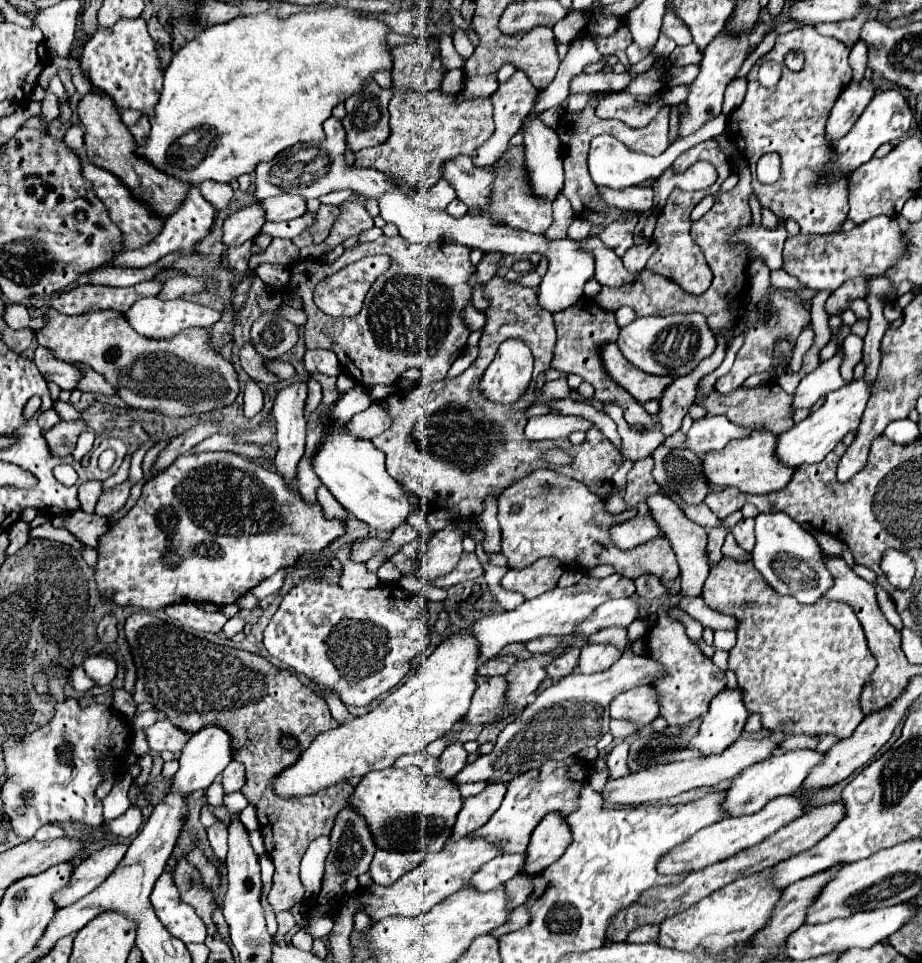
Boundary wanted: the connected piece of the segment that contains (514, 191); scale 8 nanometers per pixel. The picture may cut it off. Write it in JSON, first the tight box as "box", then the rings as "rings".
{"box":[489,147,553,233],"rings":[[[509,147],[501,157],[501,163],[495,167],[495,185],[493,185],[493,207],[489,207],[489,217],[495,219],[499,213],[505,219],[507,227],[523,229],[529,233],[545,233],[547,227],[553,223],[551,217],[551,203],[541,201],[531,195],[531,187],[527,181],[527,171],[523,167],[523,147]]]}

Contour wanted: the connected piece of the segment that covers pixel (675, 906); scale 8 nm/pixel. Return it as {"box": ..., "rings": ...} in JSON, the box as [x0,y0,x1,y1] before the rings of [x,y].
{"box":[605,801,845,941],"rings":[[[841,801],[837,803],[831,803],[831,805],[825,805],[825,807],[817,807],[817,809],[811,809],[807,811],[805,815],[801,815],[799,819],[787,823],[785,827],[777,829],[773,835],[769,835],[767,839],[763,839],[761,843],[729,857],[729,859],[723,859],[719,863],[713,863],[705,869],[699,869],[699,871],[693,871],[689,873],[683,881],[679,883],[673,883],[673,885],[661,885],[661,887],[651,887],[647,891],[641,893],[639,901],[635,901],[633,905],[621,909],[609,923],[607,927],[607,933],[605,933],[605,939],[607,941],[625,941],[629,931],[633,931],[635,927],[641,927],[641,925],[647,925],[647,923],[653,923],[653,925],[659,925],[663,919],[667,917],[673,917],[677,913],[683,913],[685,909],[689,909],[693,903],[701,901],[703,897],[711,895],[713,891],[717,891],[719,887],[725,887],[727,883],[739,879],[739,877],[747,877],[747,875],[753,875],[753,873],[759,873],[767,867],[771,867],[773,863],[779,863],[779,861],[785,861],[789,859],[789,855],[797,855],[797,851],[807,851],[809,847],[813,847],[813,843],[821,841],[825,835],[829,835],[829,831],[837,825],[837,819],[841,819],[841,815],[845,815],[845,807],[841,807]]]}

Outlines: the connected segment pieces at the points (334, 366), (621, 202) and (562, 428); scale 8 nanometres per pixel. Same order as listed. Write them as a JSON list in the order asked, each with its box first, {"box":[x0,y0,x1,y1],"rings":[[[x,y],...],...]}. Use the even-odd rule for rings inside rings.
[{"box":[305,349,339,375],"rings":[[[313,349],[305,353],[305,369],[307,373],[325,373],[325,375],[339,375],[339,361],[337,355],[333,355],[333,351],[327,349]]]},{"box":[599,185,653,211],"rings":[[[641,185],[641,187],[629,187],[625,191],[609,191],[609,187],[599,187],[599,195],[605,203],[627,209],[627,211],[647,211],[653,205],[653,187]]]},{"box":[525,415,593,439],"rings":[[[543,415],[543,417],[531,417],[525,435],[527,439],[559,439],[567,437],[573,431],[589,431],[593,423],[583,417],[571,417],[571,415]]]}]

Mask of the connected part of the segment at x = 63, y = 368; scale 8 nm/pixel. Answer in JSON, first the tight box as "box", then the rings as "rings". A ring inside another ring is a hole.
{"box":[33,347,83,391],"rings":[[[37,347],[33,361],[39,367],[43,377],[47,377],[49,381],[55,381],[61,389],[67,389],[67,391],[77,389],[77,383],[83,377],[81,367],[77,367],[73,363],[63,363],[59,359],[53,359],[53,355],[49,355],[49,351],[45,351],[43,347]]]}

